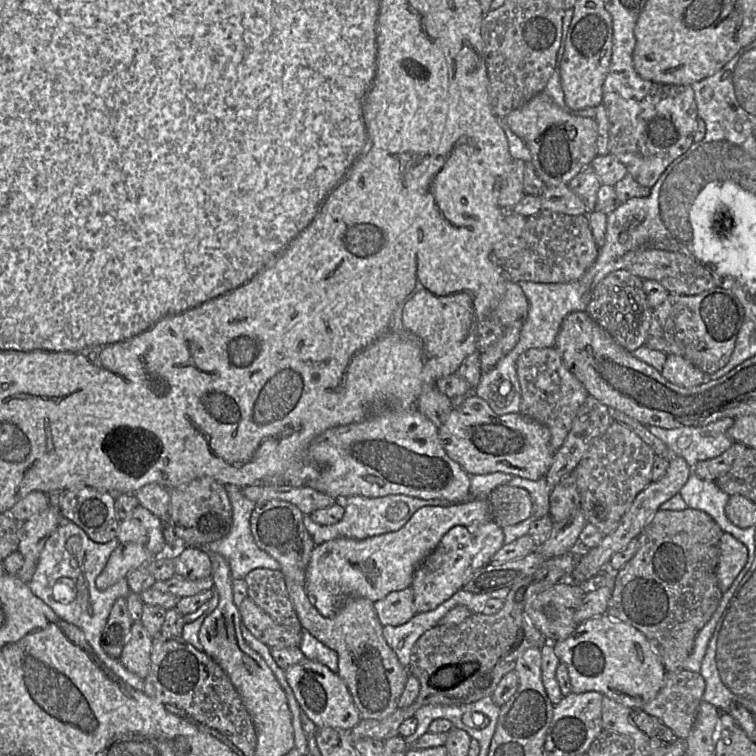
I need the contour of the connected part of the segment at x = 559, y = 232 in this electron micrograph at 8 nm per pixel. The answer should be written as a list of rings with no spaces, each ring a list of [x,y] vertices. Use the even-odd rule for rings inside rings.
[[[542,209],[527,217],[520,251],[503,261],[508,280],[536,283],[568,283],[580,279],[598,256],[587,214],[568,215]]]

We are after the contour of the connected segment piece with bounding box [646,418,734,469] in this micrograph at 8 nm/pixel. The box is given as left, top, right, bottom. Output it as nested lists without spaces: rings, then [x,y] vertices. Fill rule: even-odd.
[[[722,418],[700,427],[682,426],[662,428],[646,425],[648,430],[661,439],[671,454],[681,456],[693,469],[697,462],[715,458],[733,443],[728,429],[734,419]]]

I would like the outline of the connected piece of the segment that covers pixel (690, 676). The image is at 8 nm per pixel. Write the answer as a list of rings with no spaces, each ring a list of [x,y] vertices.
[[[680,670],[668,672],[657,696],[641,709],[661,720],[677,738],[687,739],[693,728],[698,709],[703,702],[705,680],[699,672]]]

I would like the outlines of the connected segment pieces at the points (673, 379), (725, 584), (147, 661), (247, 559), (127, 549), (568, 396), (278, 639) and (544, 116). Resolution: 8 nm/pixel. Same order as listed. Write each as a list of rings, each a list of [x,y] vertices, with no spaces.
[[[675,354],[667,355],[660,373],[669,382],[681,387],[697,386],[707,380],[707,374],[701,369],[687,359]]]
[[[723,532],[716,569],[717,585],[722,593],[728,591],[747,561],[747,547],[731,534]]]
[[[135,621],[128,642],[119,657],[123,666],[131,673],[144,679],[151,668],[153,640],[143,624]]]
[[[232,484],[223,485],[227,489],[232,508],[231,528],[226,536],[209,547],[206,547],[205,550],[209,553],[220,554],[226,559],[230,566],[233,580],[244,579],[250,571],[258,568],[281,571],[280,564],[255,543],[251,533],[250,517],[256,503],[246,498],[238,486]]]
[[[119,544],[96,578],[96,588],[100,591],[108,589],[120,579],[126,578],[133,570],[146,567],[145,565],[154,558],[155,556],[151,555],[143,544]]]
[[[555,346],[532,348],[521,353],[516,362],[516,370],[521,388],[520,412],[547,429],[550,445],[556,451],[564,443],[588,392],[565,366]]]
[[[246,598],[238,606],[242,624],[259,641],[270,648],[299,647],[301,633],[277,623],[252,599]]]
[[[544,91],[512,111],[503,122],[526,144],[531,153],[530,163],[547,186],[569,185],[598,155],[595,120],[562,110]]]

